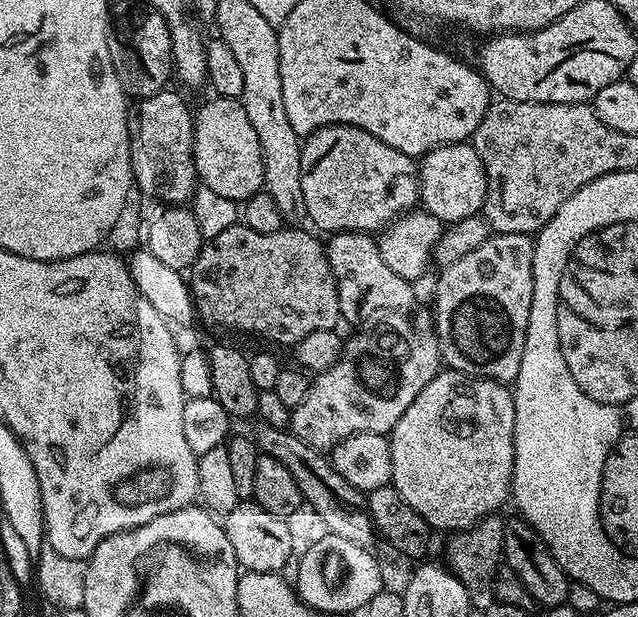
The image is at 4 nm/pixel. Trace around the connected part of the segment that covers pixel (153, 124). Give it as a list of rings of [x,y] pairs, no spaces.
[[[164,89],[153,93],[144,99],[135,99],[130,104],[127,112],[127,128],[129,129],[129,157],[131,158],[131,178],[134,186],[143,195],[148,195],[151,199],[160,199],[163,205],[183,205],[188,201],[187,198],[194,193],[195,187],[197,188],[197,176],[195,173],[195,158],[193,157],[193,137],[195,136],[195,117],[192,108],[187,108],[187,103],[178,95],[177,92],[171,91],[172,89]]]

